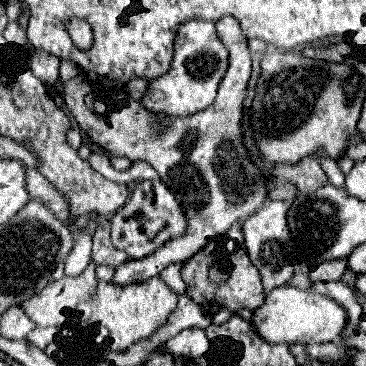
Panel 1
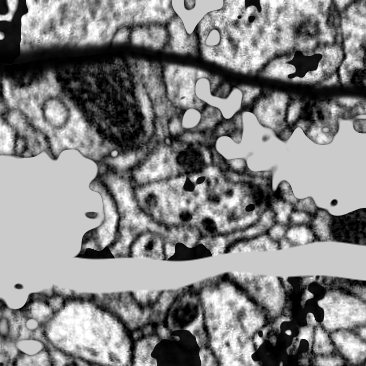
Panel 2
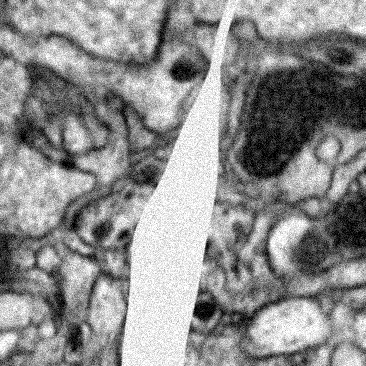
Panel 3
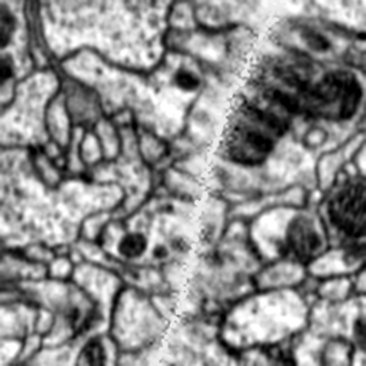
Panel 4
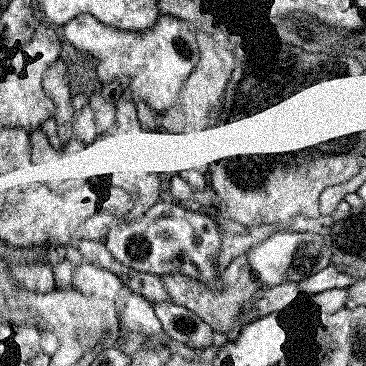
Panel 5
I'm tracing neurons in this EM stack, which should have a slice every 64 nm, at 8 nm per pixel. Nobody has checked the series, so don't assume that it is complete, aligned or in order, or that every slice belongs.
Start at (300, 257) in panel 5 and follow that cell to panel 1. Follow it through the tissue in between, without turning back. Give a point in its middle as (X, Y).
(267, 241)

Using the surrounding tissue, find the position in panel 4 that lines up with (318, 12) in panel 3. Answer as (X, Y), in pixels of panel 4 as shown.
(297, 0)

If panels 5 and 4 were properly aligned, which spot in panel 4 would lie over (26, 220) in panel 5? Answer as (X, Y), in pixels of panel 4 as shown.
(22, 222)

